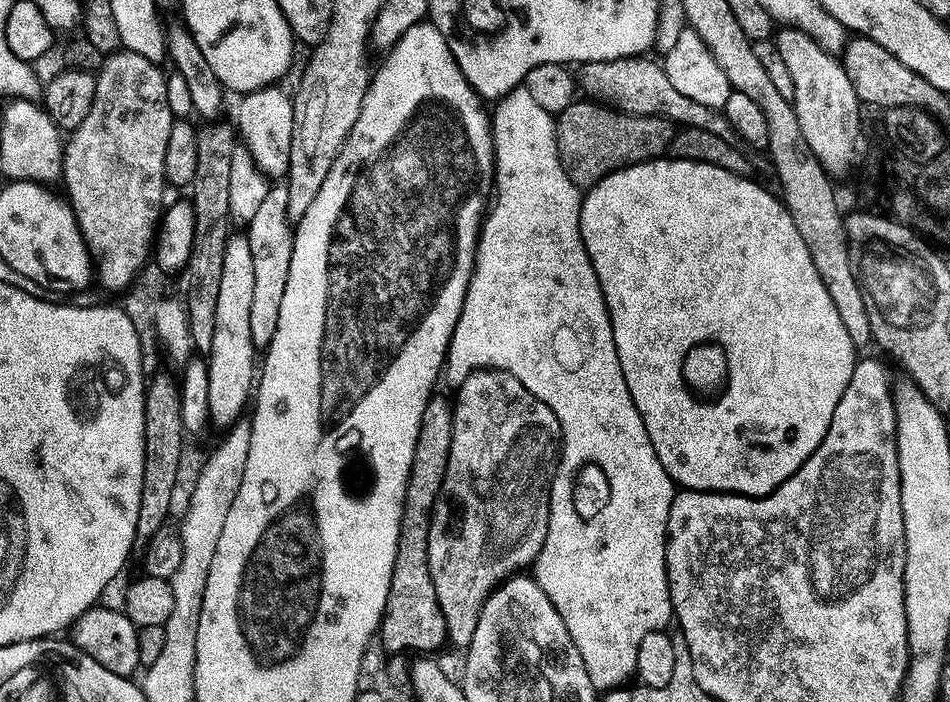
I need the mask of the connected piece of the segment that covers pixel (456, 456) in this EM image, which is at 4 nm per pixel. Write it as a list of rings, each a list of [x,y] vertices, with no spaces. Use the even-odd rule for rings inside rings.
[[[481,370],[473,374],[461,388],[455,393],[454,411],[452,413],[452,449],[450,450],[450,462],[446,466],[446,478],[436,499],[436,509],[433,510],[428,526],[428,551],[426,559],[428,572],[432,575],[432,581],[436,587],[436,597],[440,599],[440,609],[444,611],[444,617],[448,623],[448,635],[451,643],[467,646],[472,643],[476,627],[480,621],[480,612],[484,609],[484,603],[488,600],[490,592],[486,590],[497,585],[496,572],[500,570],[501,577],[508,578],[515,574],[523,573],[535,565],[536,559],[542,554],[542,546],[546,546],[546,534],[550,530],[550,506],[552,505],[552,482],[556,479],[558,465],[562,459],[562,433],[560,423],[546,406],[518,378],[514,378],[508,372],[497,372],[495,370]]]

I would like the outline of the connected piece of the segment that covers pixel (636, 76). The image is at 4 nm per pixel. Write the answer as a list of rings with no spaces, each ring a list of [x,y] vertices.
[[[631,56],[628,60],[607,60],[585,64],[578,72],[578,88],[585,97],[596,102],[603,102],[613,109],[629,116],[657,116],[668,120],[673,126],[680,128],[697,128],[710,130],[710,134],[718,134],[718,138],[726,138],[726,142],[736,144],[738,137],[723,111],[701,106],[698,102],[690,102],[686,94],[681,94],[670,82],[663,63],[655,59]]]

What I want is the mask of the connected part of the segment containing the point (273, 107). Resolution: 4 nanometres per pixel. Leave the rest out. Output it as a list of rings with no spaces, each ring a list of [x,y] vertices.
[[[273,86],[257,92],[249,92],[243,97],[240,109],[236,112],[235,123],[242,137],[243,147],[254,158],[254,162],[269,178],[287,177],[288,167],[291,166],[291,143],[294,135],[293,97],[283,92],[283,87]]]

